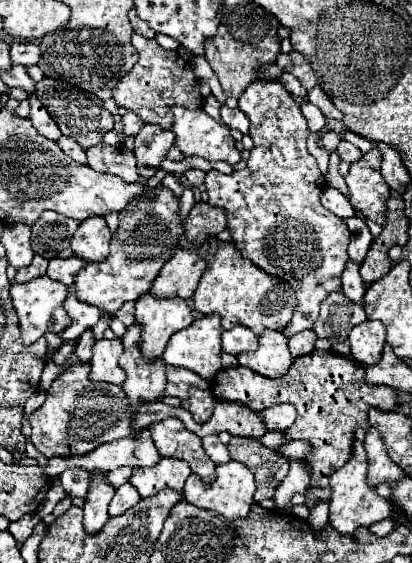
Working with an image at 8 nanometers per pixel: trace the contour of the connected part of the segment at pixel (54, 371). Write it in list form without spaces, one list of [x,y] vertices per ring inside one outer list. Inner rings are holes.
[[[71,358],[67,359],[67,361],[60,366],[55,365],[52,361],[46,363],[39,383],[40,390],[48,391],[52,382],[56,380],[56,378],[58,378],[58,376],[72,364],[73,360]]]

